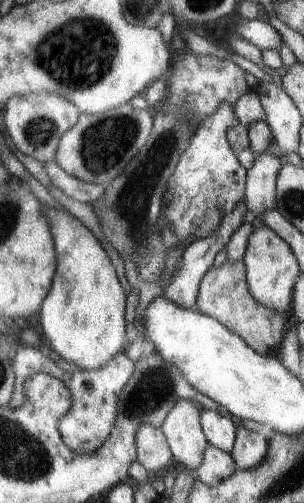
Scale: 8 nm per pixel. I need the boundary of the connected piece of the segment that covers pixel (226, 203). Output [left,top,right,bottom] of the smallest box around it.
[161,103,247,245]

